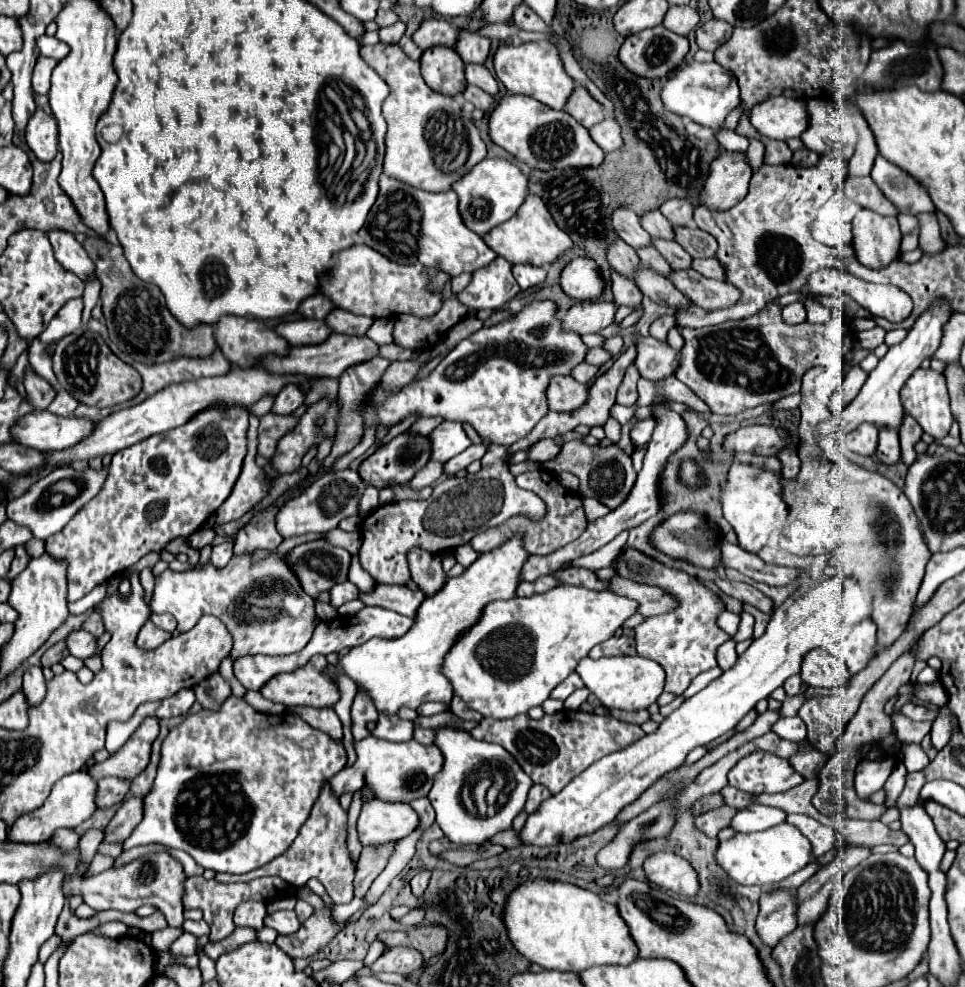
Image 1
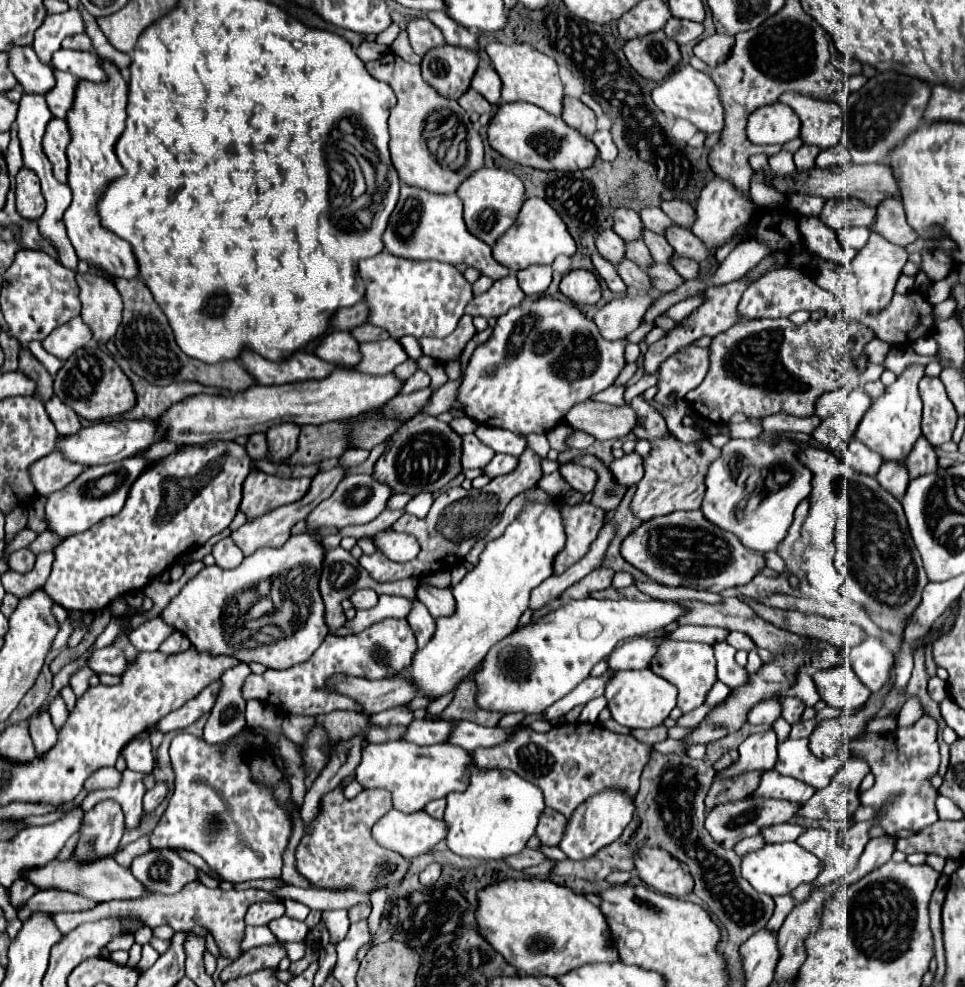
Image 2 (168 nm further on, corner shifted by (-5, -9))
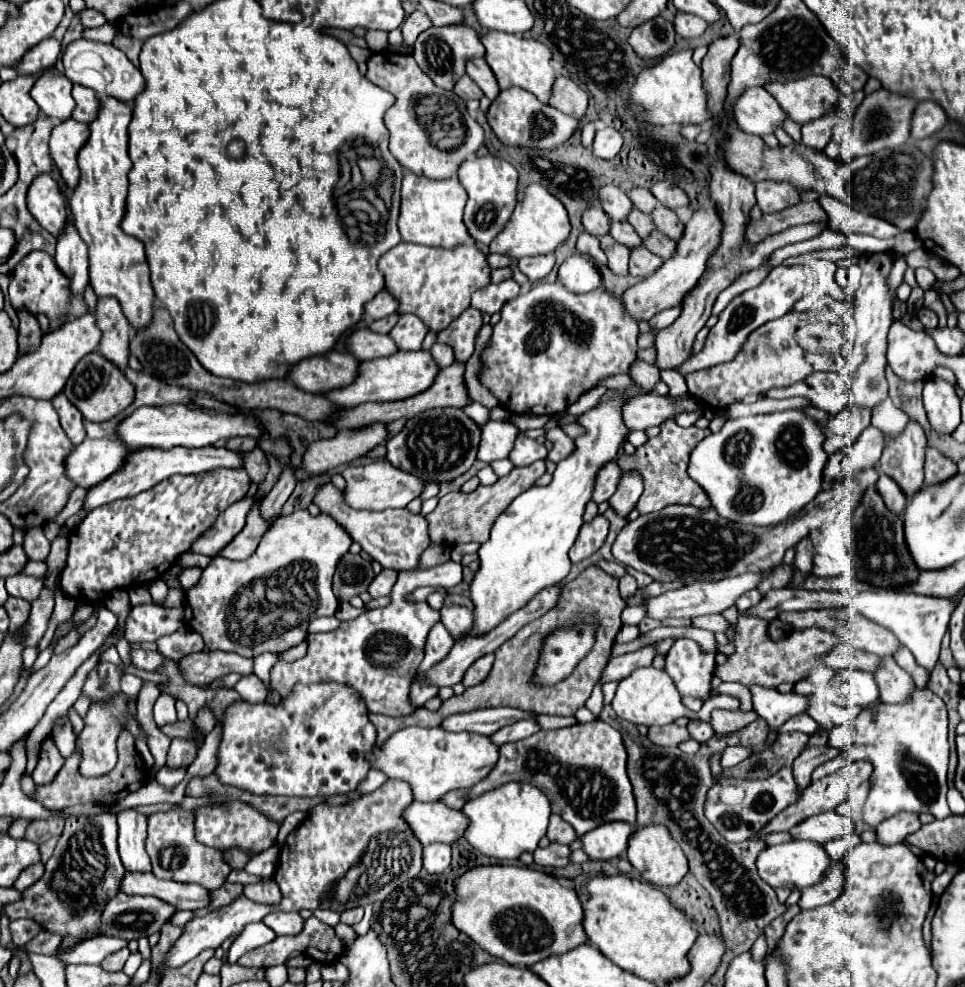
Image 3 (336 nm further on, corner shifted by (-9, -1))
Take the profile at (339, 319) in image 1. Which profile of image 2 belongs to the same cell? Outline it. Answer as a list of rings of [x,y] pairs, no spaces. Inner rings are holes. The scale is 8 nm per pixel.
[[[371,323],[361,325],[361,327],[353,329],[351,333],[353,333],[353,337],[355,337],[359,343],[365,343],[365,341],[381,341],[381,339],[387,339],[387,337],[389,337],[387,331],[383,331],[381,327],[375,327],[375,325],[371,325]]]

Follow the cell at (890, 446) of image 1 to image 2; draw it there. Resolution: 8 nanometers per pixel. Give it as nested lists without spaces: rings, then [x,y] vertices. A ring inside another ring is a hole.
[[[883,463],[881,465],[881,471],[877,473],[875,477],[879,481],[879,485],[889,491],[897,501],[903,499],[905,491],[907,491],[907,485],[909,485],[909,475],[905,471],[903,465],[897,465],[897,463]]]

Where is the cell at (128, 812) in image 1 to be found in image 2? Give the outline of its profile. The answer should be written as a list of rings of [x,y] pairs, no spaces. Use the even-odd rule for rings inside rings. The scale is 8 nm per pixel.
[[[157,781],[155,787],[149,789],[149,791],[145,793],[145,797],[143,797],[143,811],[145,811],[145,813],[155,811],[155,807],[159,807],[159,803],[167,797],[167,793],[169,793],[169,785],[163,783],[163,781]]]

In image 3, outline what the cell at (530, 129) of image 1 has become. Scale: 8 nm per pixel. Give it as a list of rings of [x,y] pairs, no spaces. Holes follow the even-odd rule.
[[[513,87],[507,91],[501,91],[497,99],[489,107],[489,125],[497,139],[505,145],[513,147],[531,147],[531,149],[557,149],[563,143],[567,143],[573,133],[579,129],[579,121],[557,111],[555,107],[549,107],[541,103],[533,93],[527,93],[525,89]]]

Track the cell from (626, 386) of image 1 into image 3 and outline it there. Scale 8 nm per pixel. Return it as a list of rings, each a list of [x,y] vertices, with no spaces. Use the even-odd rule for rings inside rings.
[[[669,419],[669,421],[661,423],[659,429],[661,429],[661,433],[657,437],[643,443],[641,447],[637,447],[633,455],[619,457],[619,461],[617,461],[617,465],[621,469],[637,469],[645,479],[645,491],[643,491],[643,497],[637,501],[635,509],[643,515],[659,511],[665,505],[673,505],[673,503],[693,505],[697,509],[707,509],[711,505],[709,497],[705,495],[705,491],[699,483],[689,481],[687,467],[689,467],[689,455],[691,455],[693,447],[697,447],[697,443],[701,443],[701,439],[709,437],[711,429],[679,427],[675,423],[675,419]]]

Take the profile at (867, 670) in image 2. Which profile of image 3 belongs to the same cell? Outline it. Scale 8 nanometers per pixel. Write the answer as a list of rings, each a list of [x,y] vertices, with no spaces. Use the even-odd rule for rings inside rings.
[[[883,657],[879,661],[877,671],[873,671],[873,677],[879,685],[883,703],[905,701],[909,691],[915,687],[911,675],[907,671],[903,671],[893,657]]]

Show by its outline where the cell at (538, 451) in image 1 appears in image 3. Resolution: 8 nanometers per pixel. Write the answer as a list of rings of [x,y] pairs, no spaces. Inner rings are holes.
[[[607,463],[607,467],[601,467],[601,471],[597,471],[597,481],[593,487],[593,497],[591,497],[595,503],[607,501],[609,495],[613,495],[619,483],[619,473],[621,471],[617,463]]]

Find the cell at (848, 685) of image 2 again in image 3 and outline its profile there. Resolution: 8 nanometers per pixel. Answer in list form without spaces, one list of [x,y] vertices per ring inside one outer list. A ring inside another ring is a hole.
[[[841,669],[835,673],[835,683],[843,687],[847,695],[853,697],[853,703],[863,707],[871,705],[879,699],[879,689],[871,673],[867,671],[853,671],[853,669]]]

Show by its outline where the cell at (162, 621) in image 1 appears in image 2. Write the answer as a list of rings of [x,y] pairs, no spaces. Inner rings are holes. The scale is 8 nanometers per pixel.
[[[175,631],[171,637],[167,637],[163,643],[161,643],[161,647],[159,647],[159,651],[161,653],[165,653],[165,655],[175,655],[175,653],[181,653],[181,651],[187,651],[191,647],[191,643],[189,643],[189,639],[183,635],[183,633],[179,633],[179,631]]]

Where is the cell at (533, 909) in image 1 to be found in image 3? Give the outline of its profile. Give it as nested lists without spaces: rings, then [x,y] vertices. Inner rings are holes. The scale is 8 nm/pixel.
[[[515,865],[475,867],[457,879],[455,889],[457,901],[453,905],[453,925],[459,931],[467,933],[475,943],[481,943],[487,953],[507,961],[509,965],[531,967],[541,959],[547,959],[551,955],[563,955],[573,947],[587,943],[583,927],[585,913],[581,907],[581,899],[577,899],[577,891],[573,887],[561,885],[555,877],[543,871]]]

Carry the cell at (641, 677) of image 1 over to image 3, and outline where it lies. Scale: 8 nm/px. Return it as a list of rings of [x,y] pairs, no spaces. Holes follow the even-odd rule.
[[[641,667],[633,671],[629,677],[621,679],[611,705],[621,719],[635,725],[647,725],[647,727],[673,723],[677,717],[689,717],[689,719],[693,717],[693,713],[683,707],[681,695],[677,687],[673,687],[673,681],[669,679],[669,675],[655,667]]]

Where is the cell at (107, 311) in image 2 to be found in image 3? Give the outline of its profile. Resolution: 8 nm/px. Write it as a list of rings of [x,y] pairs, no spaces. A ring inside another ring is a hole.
[[[97,299],[95,305],[95,321],[101,329],[101,341],[99,341],[99,353],[113,361],[121,371],[127,369],[127,357],[129,357],[129,335],[131,327],[125,319],[125,313],[121,311],[121,305],[117,299]]]

